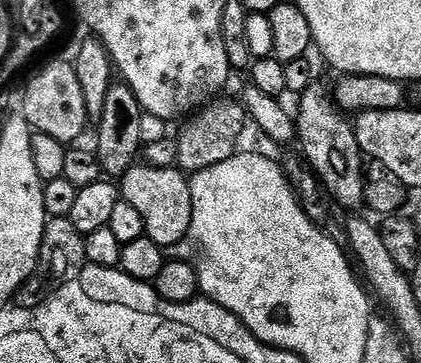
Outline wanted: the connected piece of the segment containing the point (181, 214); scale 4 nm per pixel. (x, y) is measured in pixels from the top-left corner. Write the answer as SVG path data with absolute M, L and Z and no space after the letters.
M134 163L120 178L119 193L124 204L126 201L141 216L141 221L145 224L144 236L151 238L157 245L177 245L188 238L193 204L189 181L182 170Z

